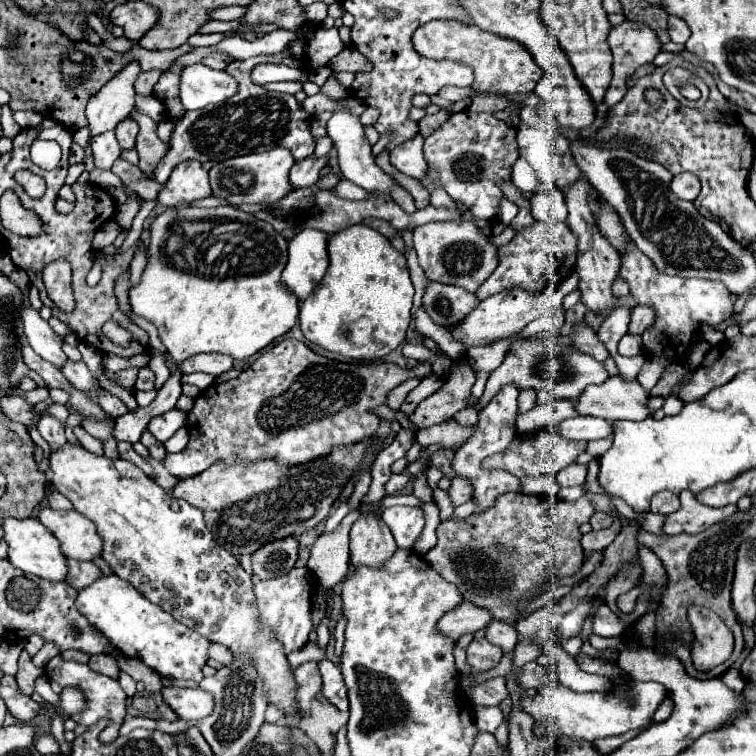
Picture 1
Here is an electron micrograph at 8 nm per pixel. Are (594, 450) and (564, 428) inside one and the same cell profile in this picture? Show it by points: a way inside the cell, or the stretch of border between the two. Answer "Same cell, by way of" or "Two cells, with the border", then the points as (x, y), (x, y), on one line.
Two cells, with the border (587, 443), (590, 443), (592, 440), (599, 440), (602, 438), (606, 439), (606, 436), (609, 436), (613, 432)

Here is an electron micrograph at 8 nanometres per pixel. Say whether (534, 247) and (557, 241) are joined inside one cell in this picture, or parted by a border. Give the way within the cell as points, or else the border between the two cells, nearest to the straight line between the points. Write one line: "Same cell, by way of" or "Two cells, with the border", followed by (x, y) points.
Same cell, by way of (549, 236)

